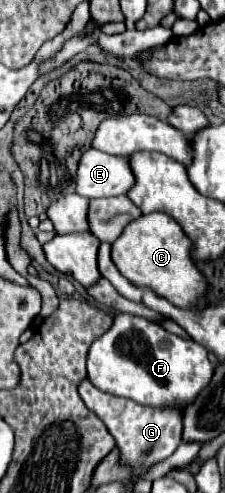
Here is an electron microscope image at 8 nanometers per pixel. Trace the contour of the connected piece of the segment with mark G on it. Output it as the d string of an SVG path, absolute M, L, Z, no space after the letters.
M83 380L79 384L79 396L85 402L89 410L93 410L103 424L107 426L109 434L115 438L119 450L121 450L121 462L129 464L131 468L135 466L151 466L175 452L175 448L181 442L181 430L183 430L183 420L179 418L181 414L175 412L173 408L151 408L151 406L141 406L129 398L119 398L107 392L97 390L89 380Z

